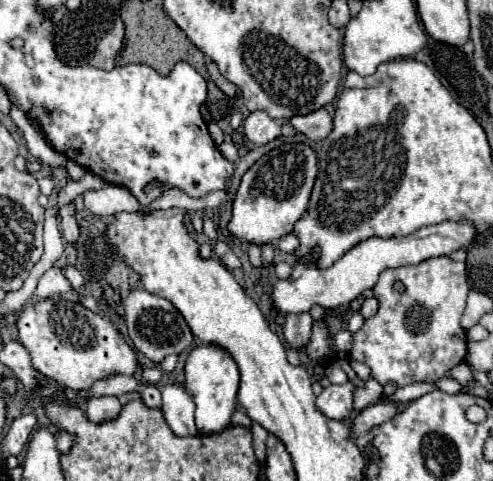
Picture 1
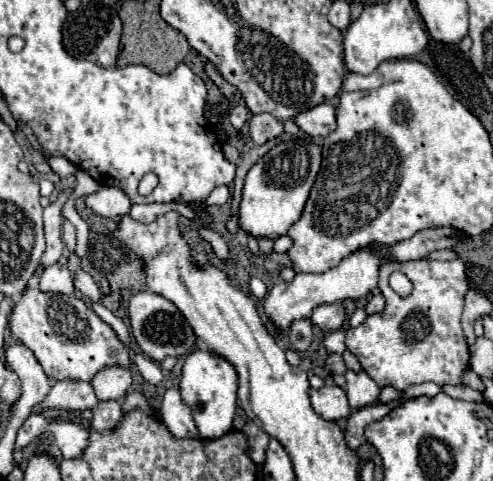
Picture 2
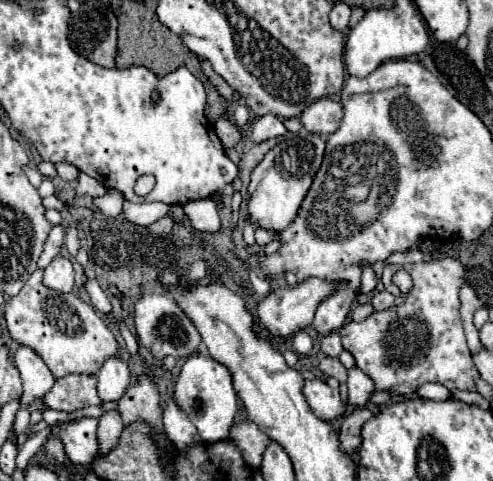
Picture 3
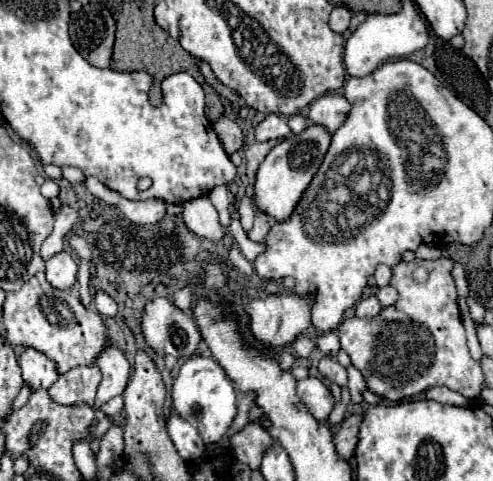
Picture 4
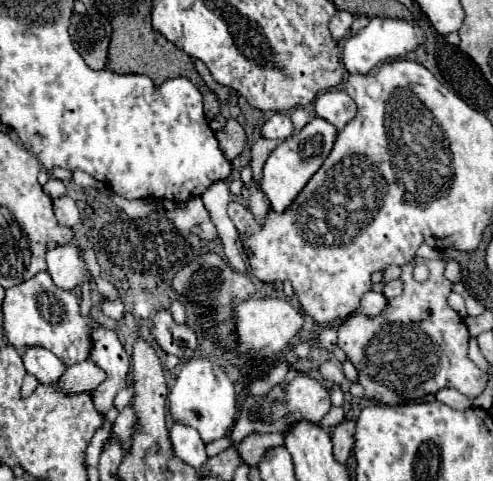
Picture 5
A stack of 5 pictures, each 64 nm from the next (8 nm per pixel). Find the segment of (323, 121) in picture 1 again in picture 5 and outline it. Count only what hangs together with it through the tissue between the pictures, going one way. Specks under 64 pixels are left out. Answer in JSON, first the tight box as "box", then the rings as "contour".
{"box":[314,90,356,130],"contour":[[[328,90],[328,92],[320,94],[314,110],[320,118],[328,120],[338,130],[342,130],[356,116],[354,100],[342,90]]]}

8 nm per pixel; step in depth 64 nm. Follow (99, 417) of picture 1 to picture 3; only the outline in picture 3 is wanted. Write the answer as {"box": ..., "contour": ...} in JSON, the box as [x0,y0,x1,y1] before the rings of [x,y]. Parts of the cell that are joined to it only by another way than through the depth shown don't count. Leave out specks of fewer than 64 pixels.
{"box":[98,410,124,456],"contour":[[[118,410],[100,416],[100,426],[98,426],[98,454],[100,456],[110,454],[110,450],[118,446],[122,430],[124,430],[124,424]]]}

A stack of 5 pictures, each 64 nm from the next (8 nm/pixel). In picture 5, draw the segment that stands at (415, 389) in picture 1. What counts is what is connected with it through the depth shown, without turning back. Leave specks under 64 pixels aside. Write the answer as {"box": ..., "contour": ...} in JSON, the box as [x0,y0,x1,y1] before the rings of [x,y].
{"box":[436,388,472,410],"contour":[[[448,388],[440,390],[436,394],[436,400],[450,406],[450,408],[454,408],[454,410],[468,410],[472,406],[472,402],[464,394],[460,394],[458,390],[448,390]]]}

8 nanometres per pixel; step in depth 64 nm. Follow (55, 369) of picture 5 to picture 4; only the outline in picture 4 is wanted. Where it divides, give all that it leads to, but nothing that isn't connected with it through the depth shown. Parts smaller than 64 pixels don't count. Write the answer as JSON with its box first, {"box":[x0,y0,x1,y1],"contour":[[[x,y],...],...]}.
{"box":[20,348,58,388],"contour":[[[26,348],[24,354],[20,356],[20,368],[22,368],[22,378],[36,388],[50,388],[58,380],[58,366],[52,358],[48,358],[44,352]]]}

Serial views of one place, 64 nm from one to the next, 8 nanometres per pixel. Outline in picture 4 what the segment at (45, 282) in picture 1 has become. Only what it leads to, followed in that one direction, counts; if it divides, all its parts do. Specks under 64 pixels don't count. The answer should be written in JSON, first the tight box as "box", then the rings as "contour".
{"box":[46,252,78,290],"contour":[[[58,252],[46,260],[46,278],[54,288],[68,290],[74,286],[78,274],[78,258],[72,252]]]}

